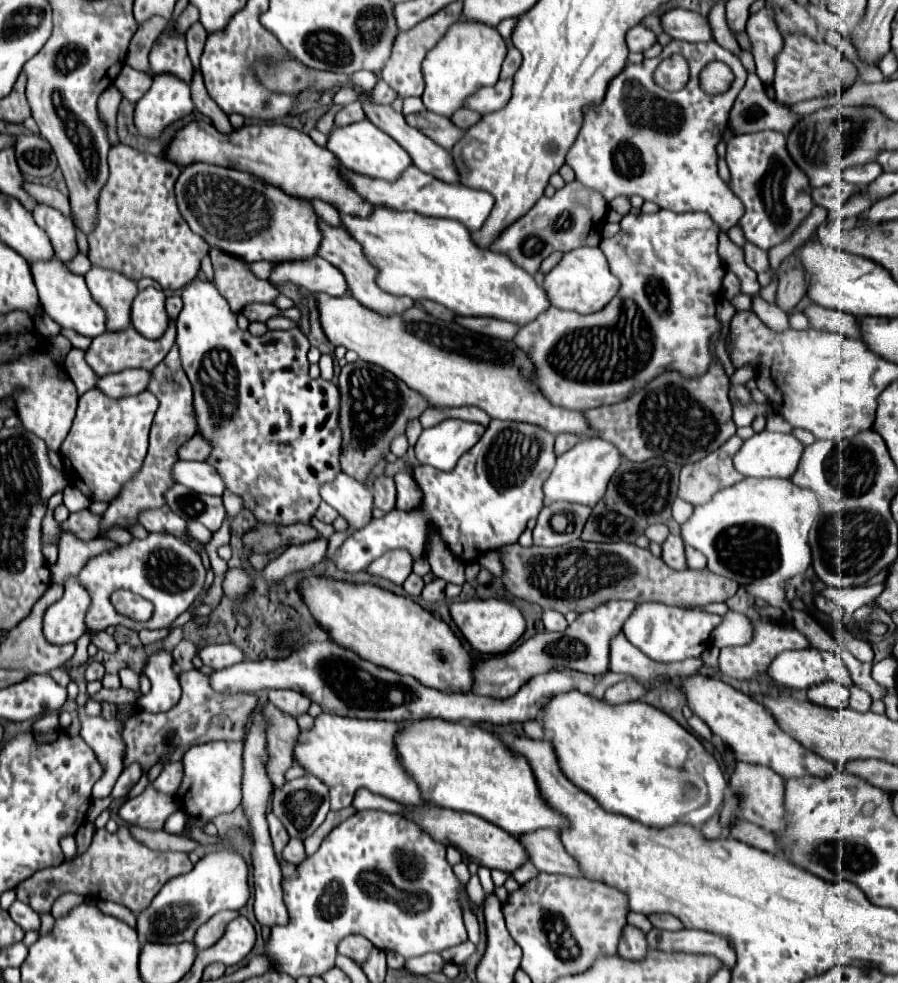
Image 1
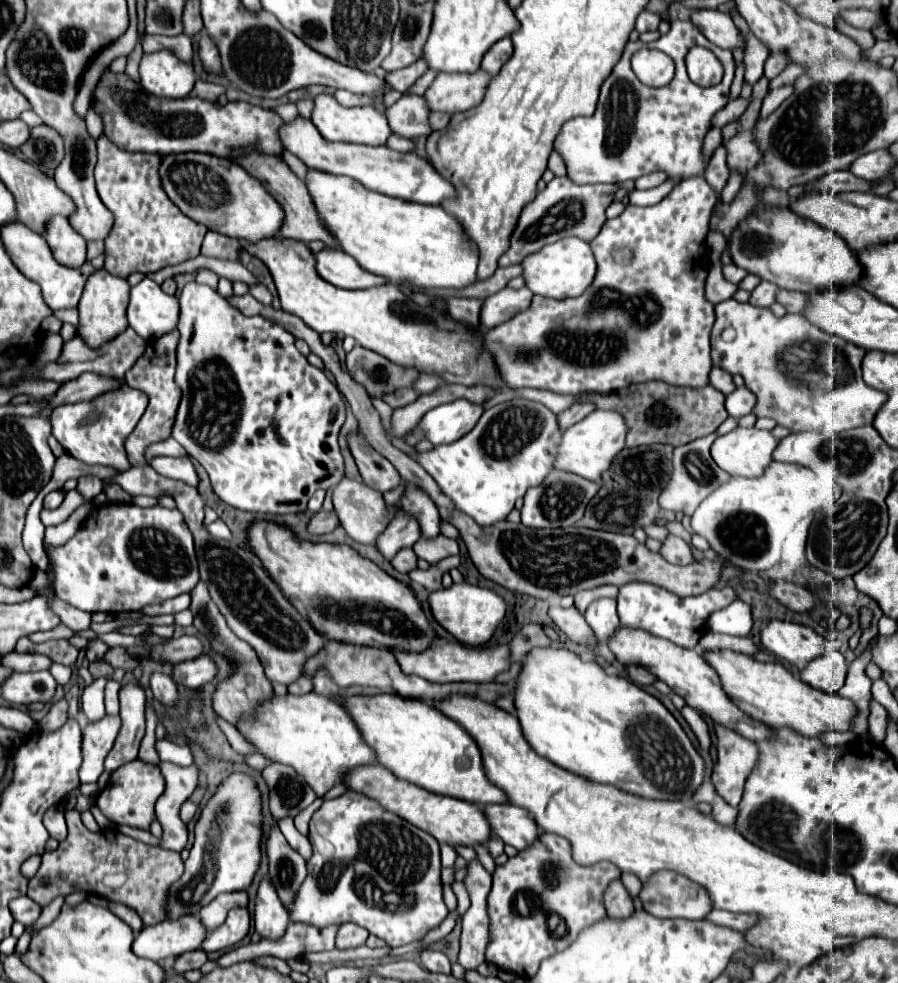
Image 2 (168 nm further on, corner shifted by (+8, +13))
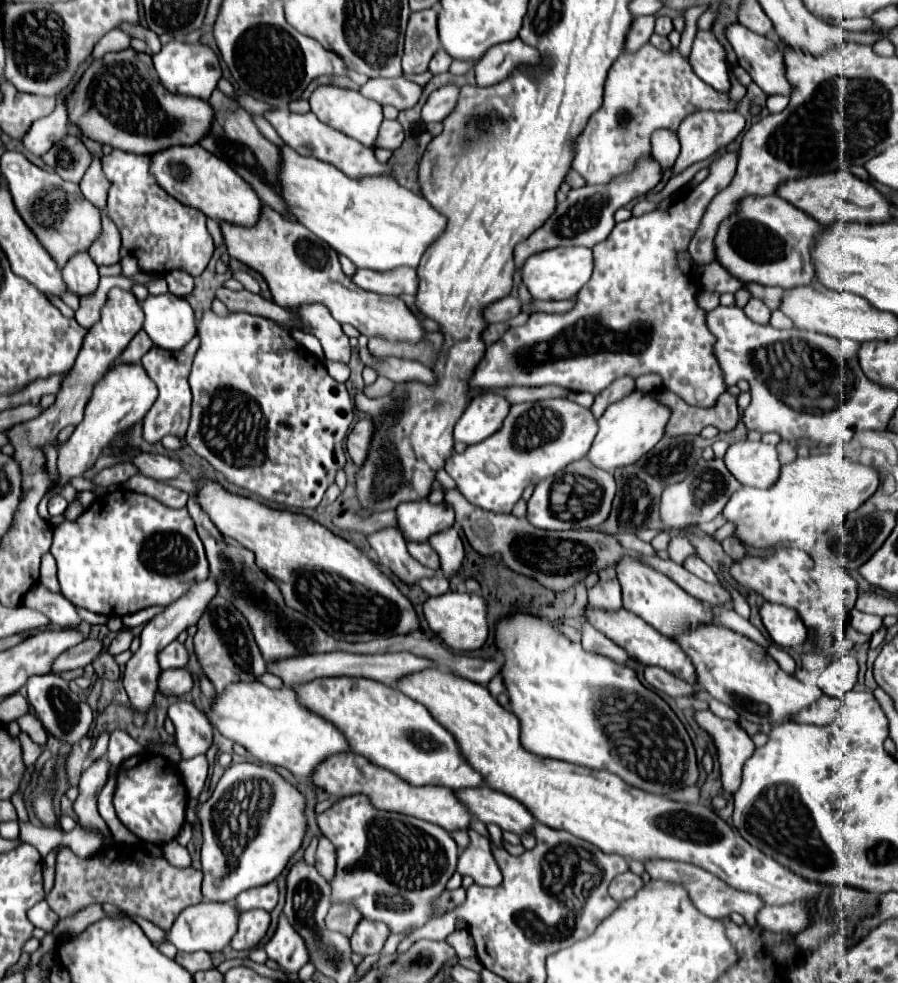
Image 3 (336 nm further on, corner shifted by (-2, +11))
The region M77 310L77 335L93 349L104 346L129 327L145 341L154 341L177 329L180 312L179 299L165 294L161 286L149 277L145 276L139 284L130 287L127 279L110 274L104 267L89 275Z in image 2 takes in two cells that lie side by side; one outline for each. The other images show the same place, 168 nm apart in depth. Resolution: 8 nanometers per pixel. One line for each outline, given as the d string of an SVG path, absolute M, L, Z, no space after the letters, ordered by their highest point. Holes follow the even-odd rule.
M104 267L89 275L77 305L79 312L77 335L89 347L97 349L97 347L104 346L116 335L122 334L126 328L129 328L126 311L129 305L130 289L127 279L110 274Z
M149 277L130 289L126 318L129 327L145 341L154 341L177 329L179 312L179 299L165 294Z

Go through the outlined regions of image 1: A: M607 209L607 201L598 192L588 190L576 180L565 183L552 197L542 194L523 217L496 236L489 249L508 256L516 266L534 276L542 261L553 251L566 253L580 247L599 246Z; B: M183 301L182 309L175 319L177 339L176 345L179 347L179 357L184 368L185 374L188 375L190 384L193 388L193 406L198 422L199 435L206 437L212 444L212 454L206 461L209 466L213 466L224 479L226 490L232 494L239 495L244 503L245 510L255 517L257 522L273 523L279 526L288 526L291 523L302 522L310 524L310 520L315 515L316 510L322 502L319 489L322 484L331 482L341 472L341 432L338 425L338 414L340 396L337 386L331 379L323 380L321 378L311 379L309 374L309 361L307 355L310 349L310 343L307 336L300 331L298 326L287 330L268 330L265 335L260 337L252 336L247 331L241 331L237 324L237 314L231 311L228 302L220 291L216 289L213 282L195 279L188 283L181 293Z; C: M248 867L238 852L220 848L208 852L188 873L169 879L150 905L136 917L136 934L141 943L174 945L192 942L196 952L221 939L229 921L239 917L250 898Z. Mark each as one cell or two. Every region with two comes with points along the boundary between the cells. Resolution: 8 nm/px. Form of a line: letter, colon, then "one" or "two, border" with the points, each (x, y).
A: one
B: one
C: two, border (240, 911), (226, 909), (216, 912), (195, 931), (191, 939), (192, 941)

